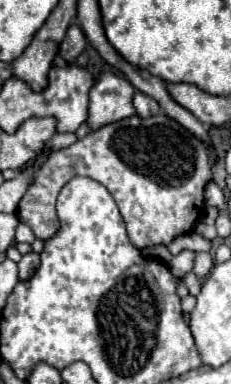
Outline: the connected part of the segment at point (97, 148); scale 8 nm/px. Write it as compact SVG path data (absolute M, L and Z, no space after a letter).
M167 114L145 120L139 116L123 118L89 132L67 148L45 148L45 152L47 158L35 170L17 208L17 220L27 224L39 240L47 240L57 232L55 200L61 186L75 176L87 176L111 192L137 248L169 244L173 238L191 232L203 214L203 190L211 180L209 148Z

